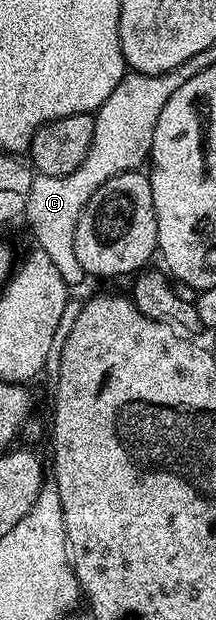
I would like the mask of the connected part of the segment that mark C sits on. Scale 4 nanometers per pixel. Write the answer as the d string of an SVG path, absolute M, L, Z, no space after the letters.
M192 59L161 74L126 72L119 86L115 87L94 114L92 147L78 170L65 176L34 174L23 217L31 225L36 246L49 254L68 288L75 289L87 277L75 254L75 227L78 226L83 207L107 179L117 174L134 172L143 167L141 165L144 161L146 164L151 155L155 126L164 104L188 79L199 73Z

